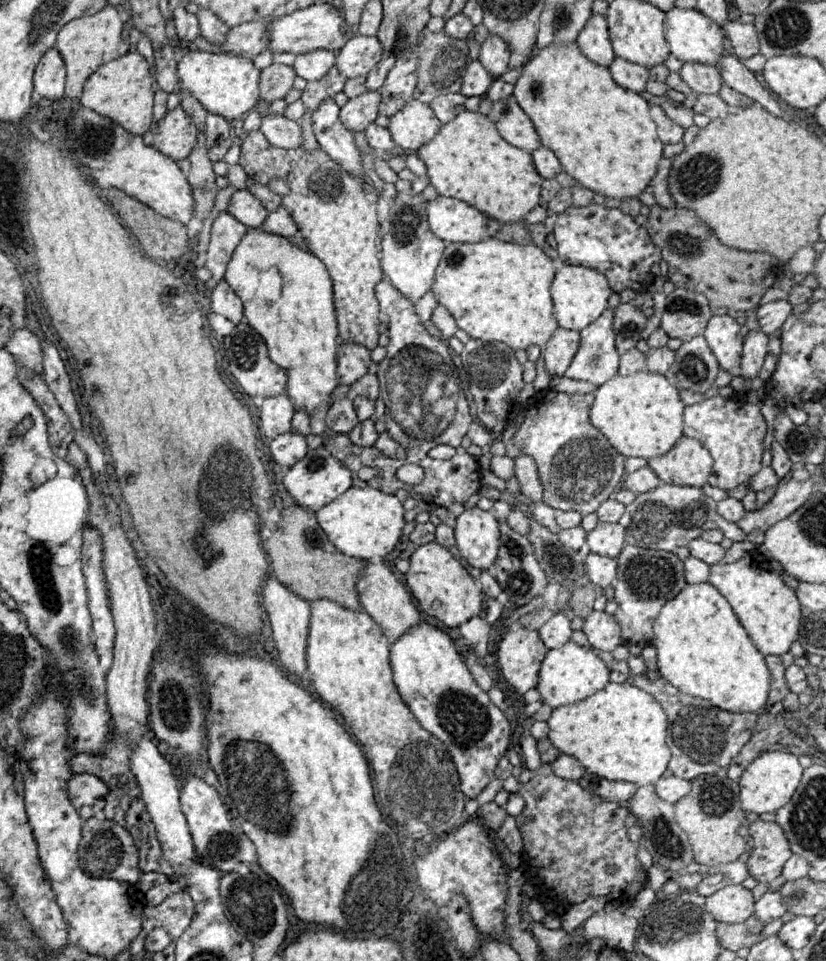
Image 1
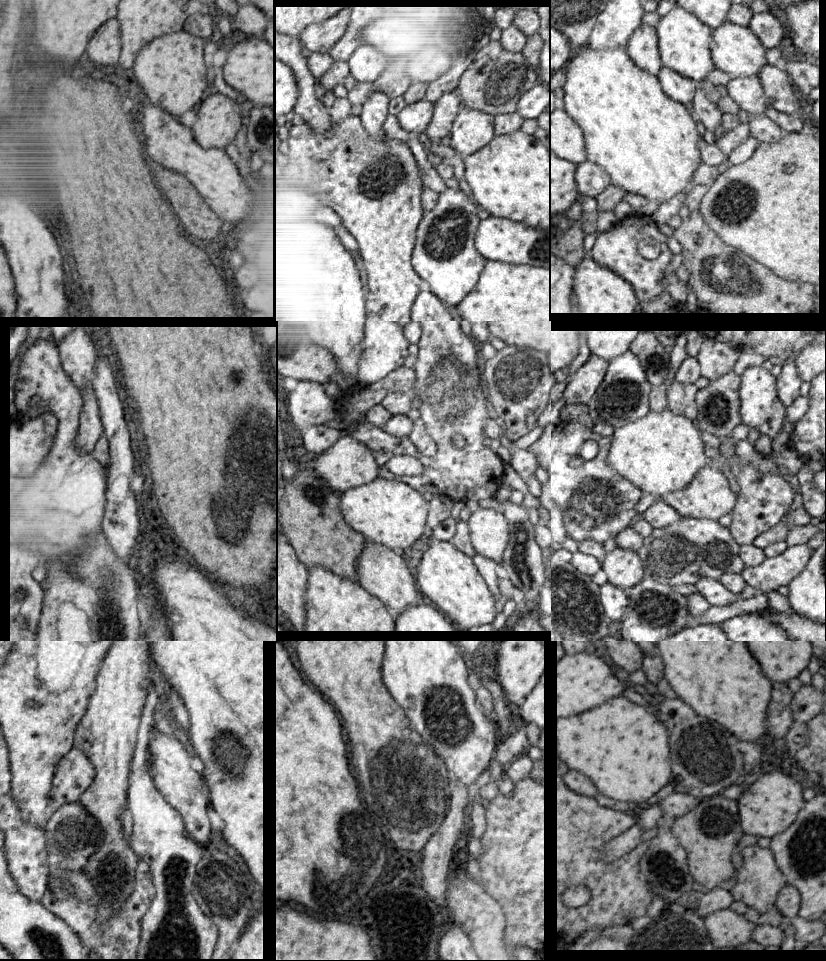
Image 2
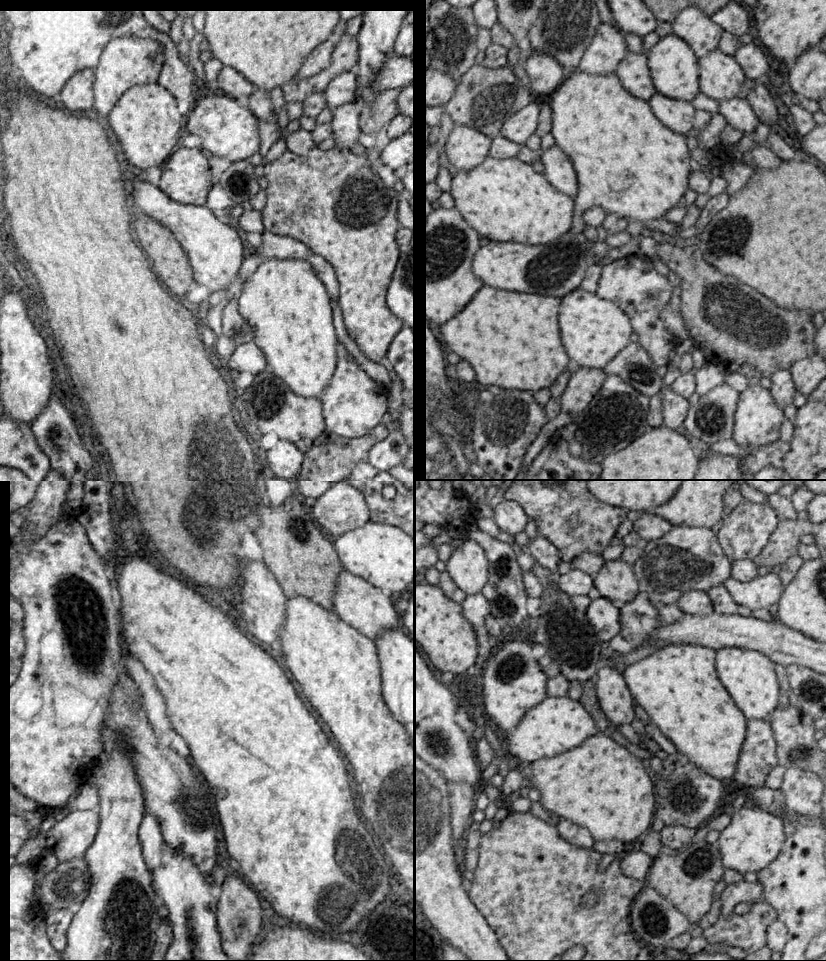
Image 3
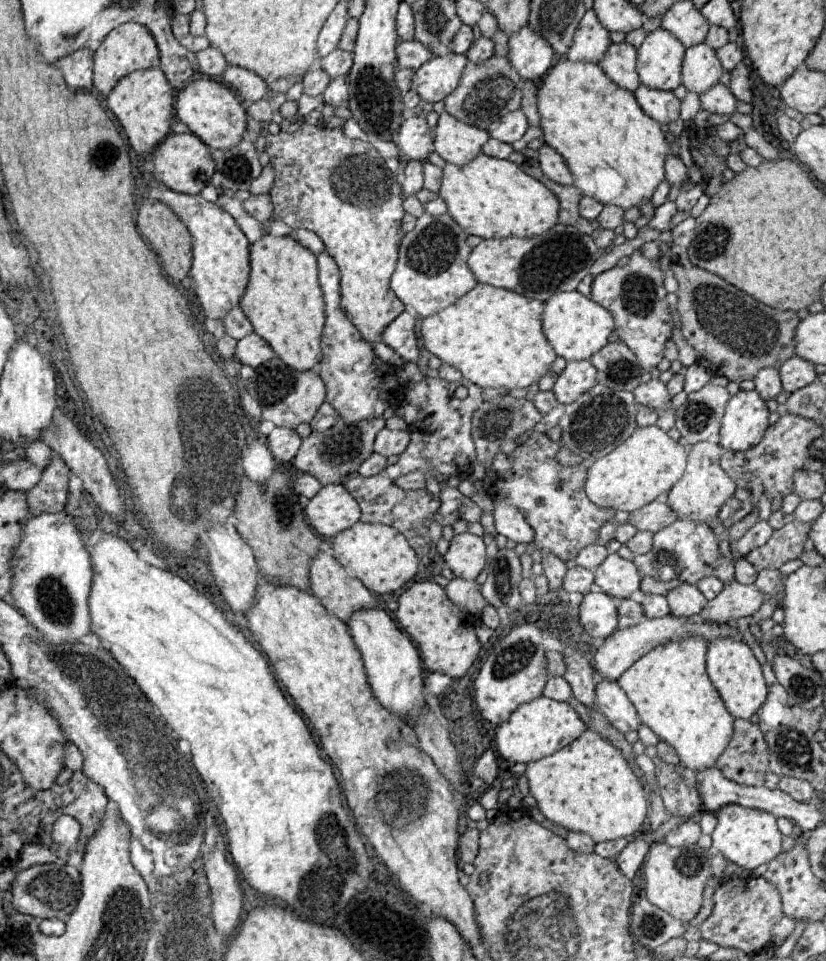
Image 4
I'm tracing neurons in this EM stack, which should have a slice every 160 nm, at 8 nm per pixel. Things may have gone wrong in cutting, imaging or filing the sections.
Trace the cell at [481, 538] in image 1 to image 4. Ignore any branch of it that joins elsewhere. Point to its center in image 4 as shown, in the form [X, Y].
[467, 558]

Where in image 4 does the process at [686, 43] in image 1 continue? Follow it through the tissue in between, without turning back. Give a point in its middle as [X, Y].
[701, 67]

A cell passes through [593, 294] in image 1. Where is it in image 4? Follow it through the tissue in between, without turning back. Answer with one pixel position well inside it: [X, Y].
[577, 329]

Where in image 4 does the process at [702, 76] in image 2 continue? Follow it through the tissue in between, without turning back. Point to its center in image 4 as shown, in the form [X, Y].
[660, 57]

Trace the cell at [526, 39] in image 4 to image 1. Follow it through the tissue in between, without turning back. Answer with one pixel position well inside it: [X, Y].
[495, 55]

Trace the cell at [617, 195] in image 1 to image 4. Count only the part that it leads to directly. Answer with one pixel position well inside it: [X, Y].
[616, 151]

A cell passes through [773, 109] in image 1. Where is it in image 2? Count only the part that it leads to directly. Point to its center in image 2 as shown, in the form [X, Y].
[777, 85]

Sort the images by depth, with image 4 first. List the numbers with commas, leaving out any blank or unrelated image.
4, 3, 2, 1

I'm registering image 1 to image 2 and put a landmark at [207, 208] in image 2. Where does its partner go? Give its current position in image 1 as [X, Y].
[164, 224]

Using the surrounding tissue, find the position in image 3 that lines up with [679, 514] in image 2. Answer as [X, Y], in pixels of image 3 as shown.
[666, 534]

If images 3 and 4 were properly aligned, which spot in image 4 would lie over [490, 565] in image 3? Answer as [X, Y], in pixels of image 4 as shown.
[487, 566]

